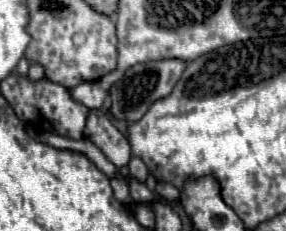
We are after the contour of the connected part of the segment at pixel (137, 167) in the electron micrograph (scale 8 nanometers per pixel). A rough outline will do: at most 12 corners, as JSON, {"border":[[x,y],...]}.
{"border":[[131,158],[129,172],[139,182],[147,178],[147,166],[141,158]]}

